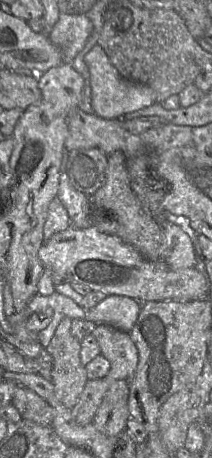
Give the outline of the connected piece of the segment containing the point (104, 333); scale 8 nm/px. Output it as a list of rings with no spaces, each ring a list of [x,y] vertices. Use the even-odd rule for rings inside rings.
[[[97,324],[91,335],[96,339],[101,355],[110,363],[110,370],[106,377],[108,390],[99,406],[92,424],[102,434],[117,439],[125,431],[126,424],[130,419],[128,398],[130,385],[135,376],[138,364],[138,351],[128,332],[117,329],[107,324]]]

